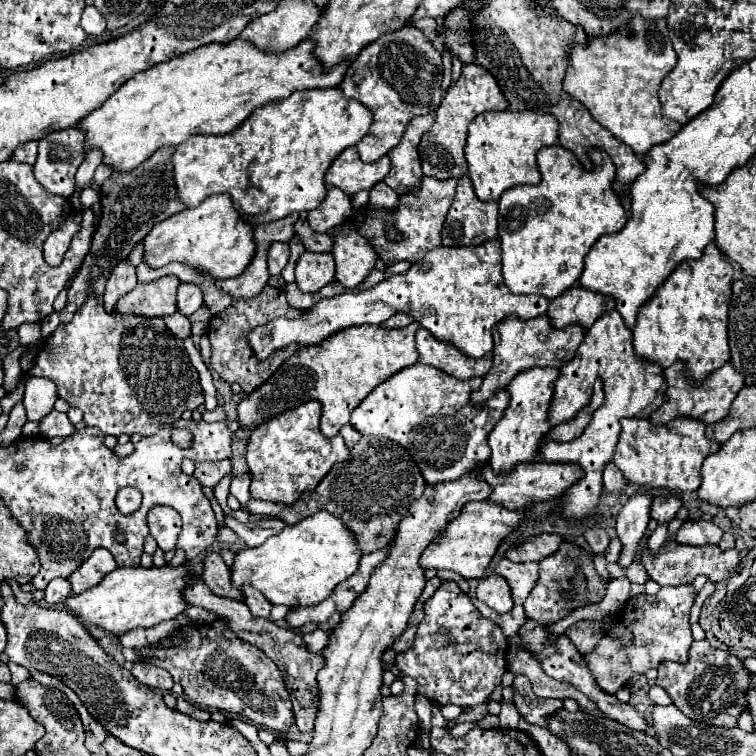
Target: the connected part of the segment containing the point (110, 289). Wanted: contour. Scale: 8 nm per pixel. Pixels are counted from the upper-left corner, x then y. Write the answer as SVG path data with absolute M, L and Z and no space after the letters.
M122 260L114 270L112 276L106 282L106 290L104 290L104 308L106 312L112 312L118 298L124 296L126 292L130 292L136 286L136 268L128 262Z

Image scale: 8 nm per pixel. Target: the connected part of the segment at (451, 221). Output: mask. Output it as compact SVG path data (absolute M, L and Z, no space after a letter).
M464 174L458 180L454 202L448 210L448 216L444 220L442 228L442 244L444 246L478 246L486 240L498 238L496 234L496 216L498 216L498 202L482 202L476 198L472 190L472 182L468 174Z

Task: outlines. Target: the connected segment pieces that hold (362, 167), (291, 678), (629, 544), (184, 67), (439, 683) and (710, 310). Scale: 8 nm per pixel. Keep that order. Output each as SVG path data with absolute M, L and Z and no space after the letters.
M346 148L328 168L326 184L336 186L348 196L354 196L360 190L370 190L374 184L382 182L388 174L390 158L382 156L374 164L366 164L360 160L356 148Z
M194 578L192 588L184 590L184 600L190 606L200 606L200 608L212 610L218 618L226 618L228 626L236 632L236 636L240 636L242 640L246 640L246 642L254 644L256 648L260 648L280 668L280 672L286 676L284 682L286 682L286 688L292 696L296 726L302 732L312 732L312 724L314 724L314 718L316 718L316 674L324 666L322 654L310 654L306 650L306 644L304 644L302 636L298 636L294 630L280 628L278 624L274 624L266 618L252 616L244 602L230 600L230 598L220 598L220 596L212 594L200 578Z
M638 492L628 498L628 502L622 506L618 514L616 532L624 546L622 558L618 562L622 566L628 566L636 556L638 540L644 536L648 520L650 520L650 506L652 506L652 496Z
M238 36L224 44L200 46L198 50L138 72L102 108L78 124L86 132L86 148L100 148L104 152L104 164L116 172L130 172L162 146L178 146L192 134L228 134L256 108L272 100L288 98L296 90L340 84L352 60L344 60L324 72L314 56L312 42L312 38L306 38L298 46L276 54Z
M442 582L436 594L424 604L424 618L418 626L412 648L408 652L396 654L396 666L406 676L414 678L418 682L418 692L432 700L434 704L476 706L488 700L494 688L502 682L502 674L506 672L506 648L508 640L502 634L502 630L494 622L486 620L454 582Z
M710 242L698 260L680 262L638 310L636 326L632 328L636 354L664 368L682 360L686 362L688 376L696 382L724 366L730 360L728 306L732 296L732 272L730 262L716 242Z

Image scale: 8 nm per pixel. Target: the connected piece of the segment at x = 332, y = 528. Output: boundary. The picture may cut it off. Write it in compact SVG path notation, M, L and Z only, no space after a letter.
M320 510L294 526L286 524L280 534L268 538L262 546L240 550L232 566L232 584L242 588L250 582L272 604L288 608L314 606L358 570L360 558L358 542L346 524L330 512Z

